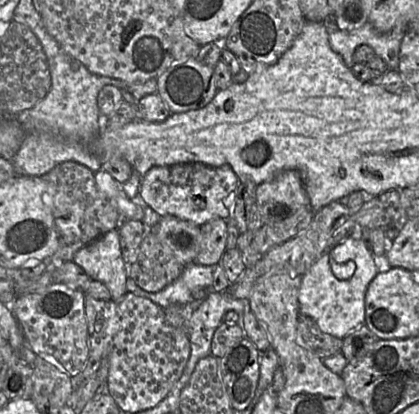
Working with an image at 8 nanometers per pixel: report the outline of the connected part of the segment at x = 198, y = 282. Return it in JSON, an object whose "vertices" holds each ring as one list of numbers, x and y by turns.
{"vertices":[[196,262,185,266,181,275,173,282,157,292,147,292,135,284,127,276,126,290,135,295,145,297,162,308,170,305,186,305,192,301,194,289,209,289,213,283,214,266,205,266]]}

